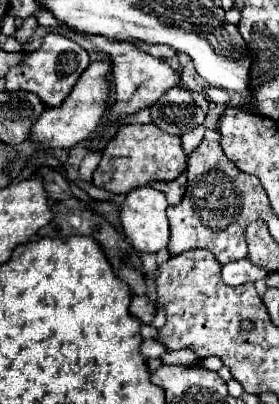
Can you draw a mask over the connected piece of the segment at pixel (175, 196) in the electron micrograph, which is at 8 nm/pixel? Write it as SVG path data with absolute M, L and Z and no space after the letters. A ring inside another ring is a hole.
M182 172L176 180L170 180L170 182L152 182L150 186L160 190L160 192L164 192L164 196L166 196L170 206L180 204L182 196L184 196L184 190L186 190L186 172Z

